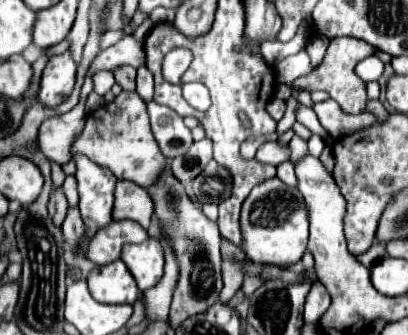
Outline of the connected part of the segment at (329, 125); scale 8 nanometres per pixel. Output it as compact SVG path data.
M327 99L325 103L315 103L315 113L321 121L321 125L329 131L329 135L337 141L339 137L345 137L347 133L359 131L375 123L375 116L371 113L361 113L361 115L347 115L341 111L341 107L333 101Z

